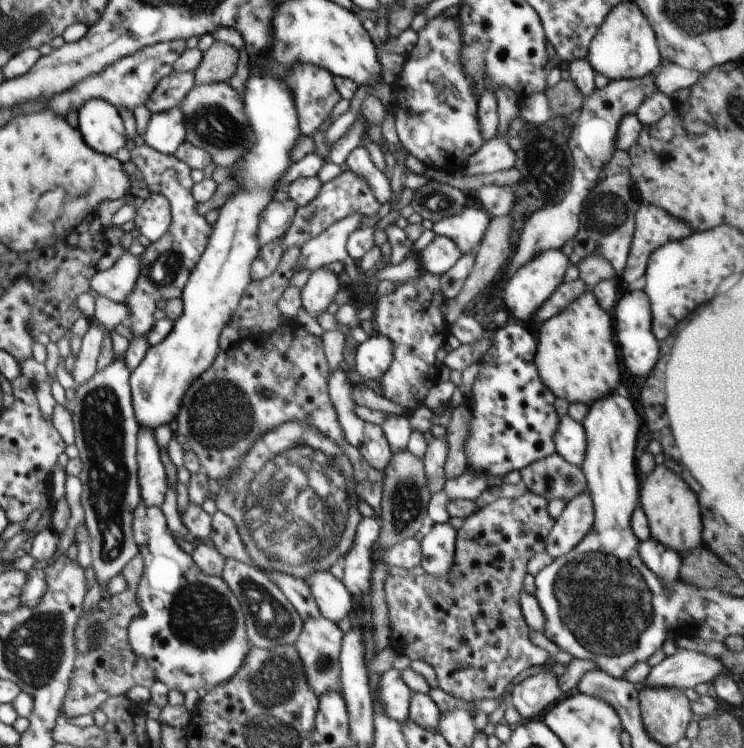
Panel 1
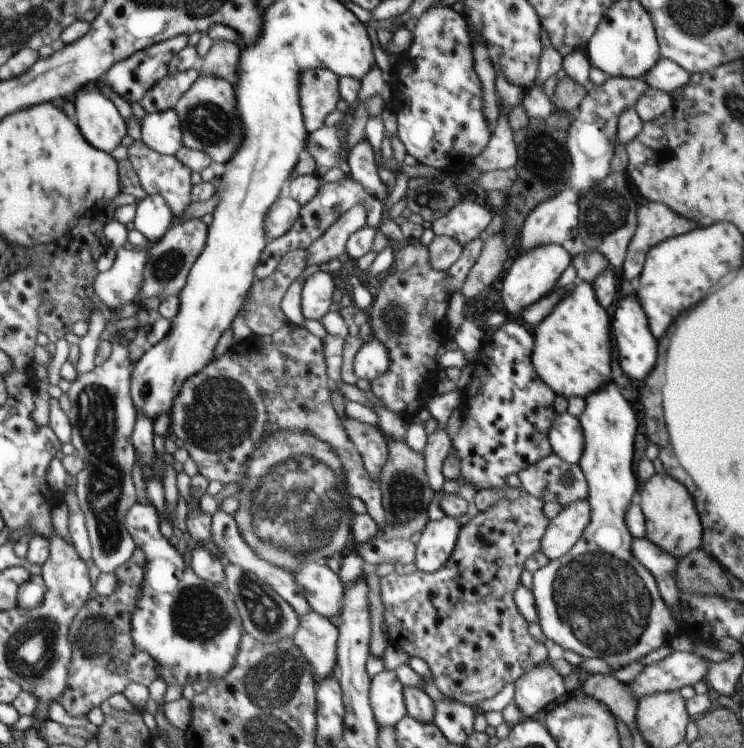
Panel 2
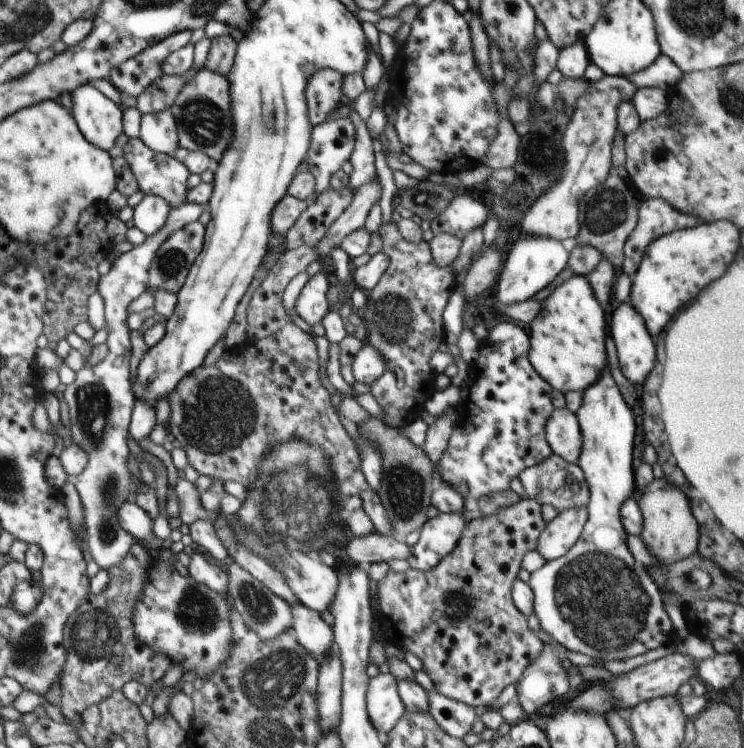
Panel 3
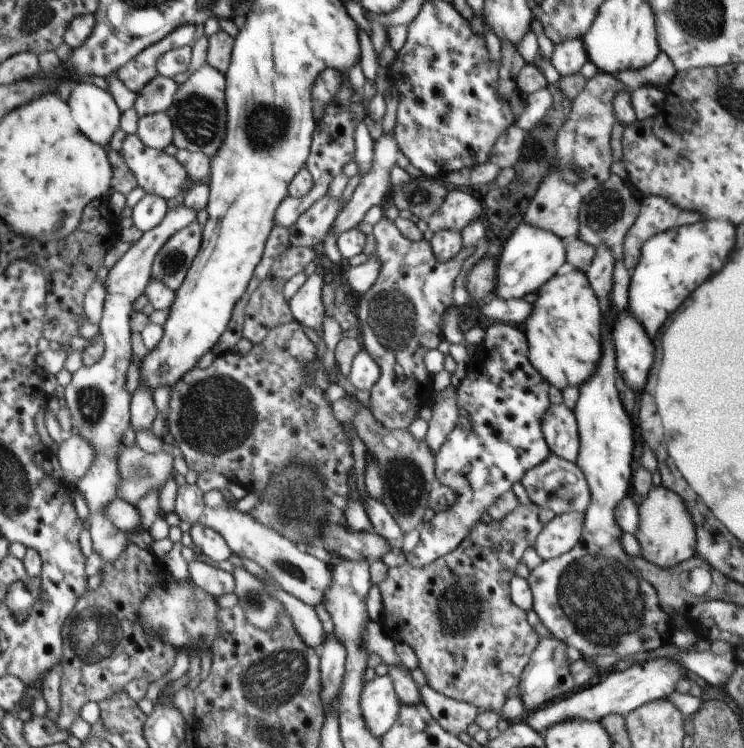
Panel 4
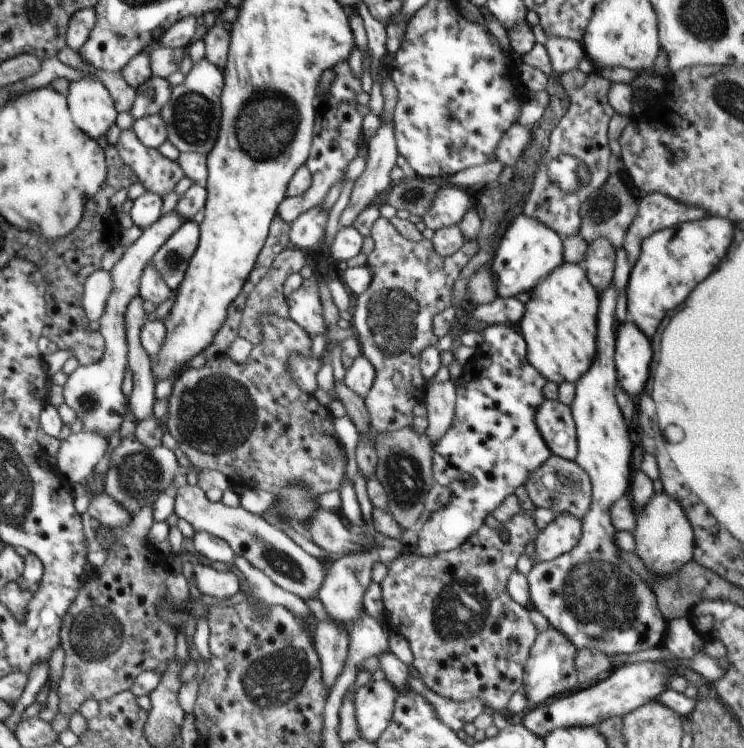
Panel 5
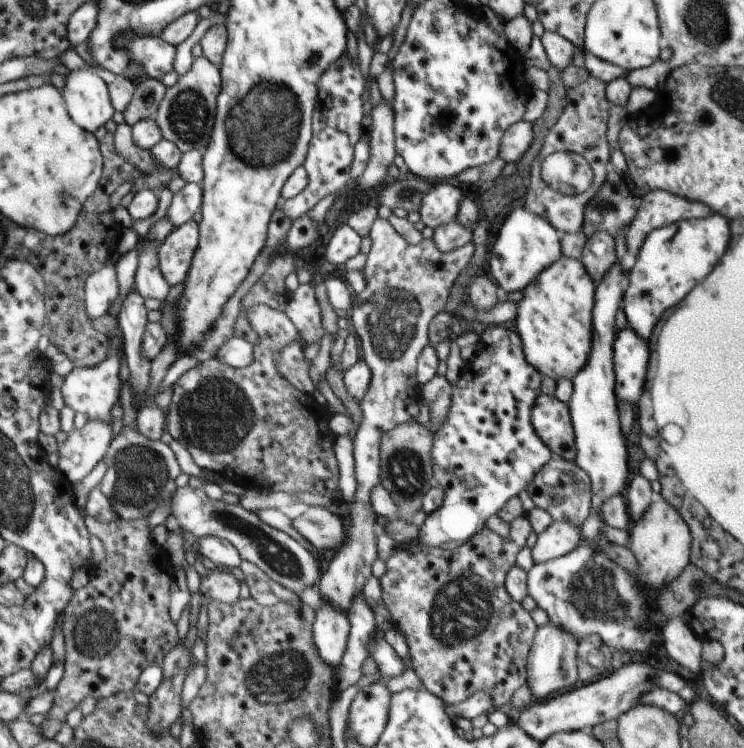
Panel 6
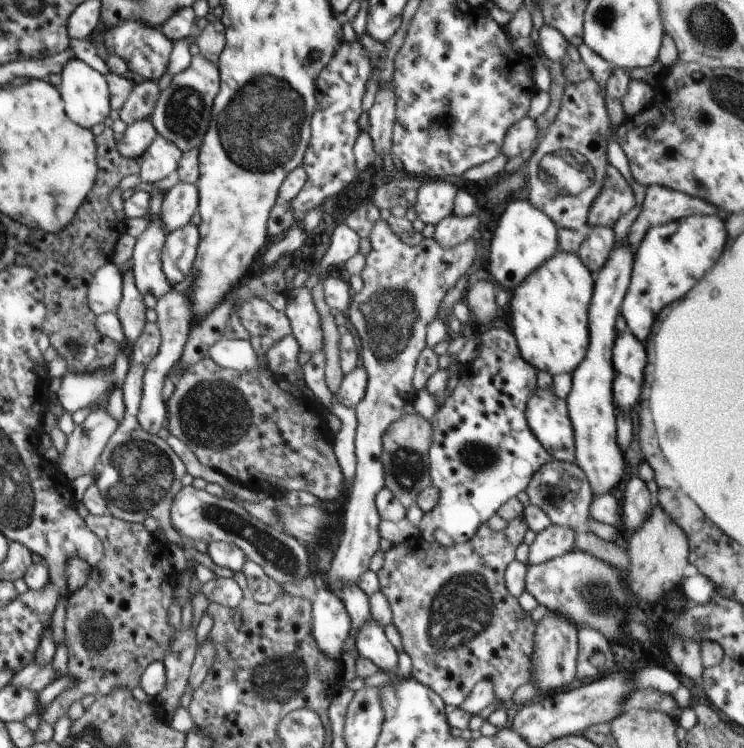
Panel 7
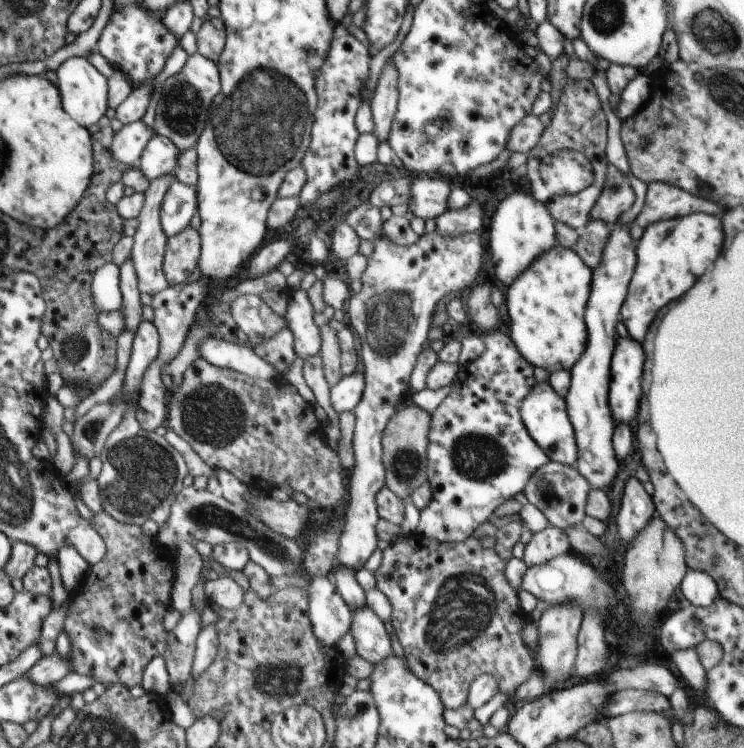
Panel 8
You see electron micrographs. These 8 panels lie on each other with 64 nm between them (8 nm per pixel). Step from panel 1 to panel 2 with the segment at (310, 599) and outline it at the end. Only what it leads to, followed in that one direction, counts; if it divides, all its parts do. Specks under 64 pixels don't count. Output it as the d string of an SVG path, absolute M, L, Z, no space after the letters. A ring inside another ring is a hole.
M220 508L211 516L211 540L230 563L240 565L243 569L253 572L258 579L262 579L264 583L272 586L292 606L297 615L301 617L314 611L305 597L304 589L296 582L294 575L270 564L268 561L262 560L242 538L235 518Z

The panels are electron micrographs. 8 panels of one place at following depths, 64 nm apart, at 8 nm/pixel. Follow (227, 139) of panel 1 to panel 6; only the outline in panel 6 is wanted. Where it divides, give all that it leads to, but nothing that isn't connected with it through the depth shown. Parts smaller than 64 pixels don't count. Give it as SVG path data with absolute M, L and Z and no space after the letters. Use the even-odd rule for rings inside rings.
M206 57L193 59L186 74L180 75L176 85L168 87L165 97L159 104L155 123L160 127L162 136L173 142L181 153L188 151L205 152L210 142L217 113L217 98L222 86L219 67Z

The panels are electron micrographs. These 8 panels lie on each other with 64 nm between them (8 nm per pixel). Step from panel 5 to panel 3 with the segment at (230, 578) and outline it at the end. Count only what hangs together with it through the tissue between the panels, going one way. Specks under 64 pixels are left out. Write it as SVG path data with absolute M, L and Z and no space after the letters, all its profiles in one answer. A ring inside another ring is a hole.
M195 548L191 557L186 561L189 575L196 579L197 583L205 584L212 590L226 595L229 578L227 572L221 566L214 564L208 558L204 558L203 552Z

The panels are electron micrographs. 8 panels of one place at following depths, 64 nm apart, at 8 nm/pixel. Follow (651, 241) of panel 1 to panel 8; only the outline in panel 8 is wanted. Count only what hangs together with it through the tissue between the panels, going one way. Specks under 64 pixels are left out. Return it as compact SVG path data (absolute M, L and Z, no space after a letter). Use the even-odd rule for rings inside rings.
M651 182L647 184L644 207L634 222L628 226L634 242L638 242L650 224L682 218L692 213L708 213L722 217L726 208L720 203L700 198L677 186Z

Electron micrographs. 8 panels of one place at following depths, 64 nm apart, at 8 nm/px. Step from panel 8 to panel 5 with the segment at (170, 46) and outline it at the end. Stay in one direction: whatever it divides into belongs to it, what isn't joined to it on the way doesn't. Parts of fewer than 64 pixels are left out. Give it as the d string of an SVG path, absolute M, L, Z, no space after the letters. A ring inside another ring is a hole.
M154 42L145 47L143 59L151 62L152 76L168 78L170 74L179 70L183 59L187 56L187 50L183 48L169 49Z

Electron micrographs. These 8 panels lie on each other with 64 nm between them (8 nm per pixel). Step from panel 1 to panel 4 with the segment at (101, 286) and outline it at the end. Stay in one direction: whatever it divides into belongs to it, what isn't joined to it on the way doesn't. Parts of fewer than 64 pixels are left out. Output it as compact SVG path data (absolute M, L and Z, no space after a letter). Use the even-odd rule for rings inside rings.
M184 203L169 209L163 221L157 227L143 233L142 238L135 242L109 270L109 275L104 281L107 293L103 315L99 322L99 334L106 344L106 352L102 360L92 366L83 364L80 370L73 372L71 382L64 389L63 398L70 409L67 415L71 416L72 426L76 426L78 435L90 440L96 446L96 454L98 454L86 476L76 481L74 488L80 492L89 508L87 519L90 520L92 548L102 564L115 561L126 550L128 543L148 544L150 542L147 532L127 535L116 528L105 515L105 508L114 499L118 499L121 474L117 459L124 446L122 436L131 424L129 406L132 394L126 389L126 372L132 356L130 315L137 298L145 292L151 279L151 268L156 254L173 234L196 221L197 213L197 210L187 207Z

